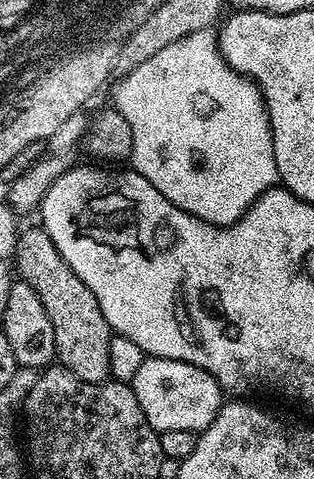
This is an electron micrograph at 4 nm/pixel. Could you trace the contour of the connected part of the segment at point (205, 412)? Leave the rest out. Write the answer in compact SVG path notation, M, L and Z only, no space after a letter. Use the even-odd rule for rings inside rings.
M144 356L141 368L129 384L137 395L137 403L141 403L141 411L145 411L145 419L149 419L158 434L189 431L198 435L217 419L217 411L225 404L223 389L209 371L177 359Z

